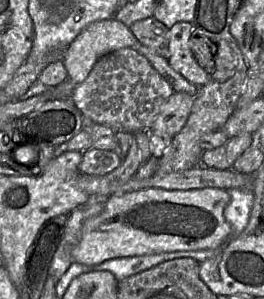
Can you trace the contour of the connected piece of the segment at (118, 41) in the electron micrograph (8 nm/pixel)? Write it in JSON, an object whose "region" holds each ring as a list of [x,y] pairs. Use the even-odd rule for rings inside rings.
{"region":[[[115,18],[99,20],[85,27],[65,48],[62,62],[68,77],[78,85],[99,58],[137,43],[130,28],[122,22]]]}

